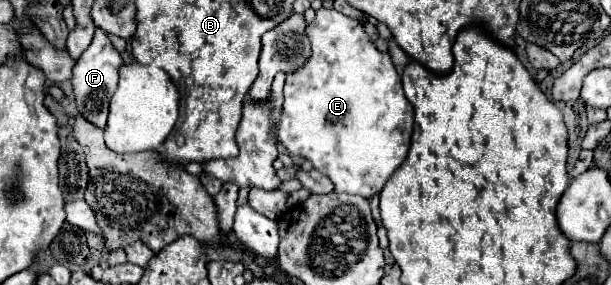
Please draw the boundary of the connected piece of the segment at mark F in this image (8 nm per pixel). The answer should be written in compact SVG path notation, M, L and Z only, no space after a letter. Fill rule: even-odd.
M96 29L92 45L88 47L88 51L82 53L82 57L78 59L78 63L72 71L70 81L72 81L72 89L74 89L76 107L78 107L80 115L96 127L104 127L104 123L108 119L108 103L110 103L112 91L116 91L116 71L118 71L120 63L124 63L122 55L112 47L106 33Z

